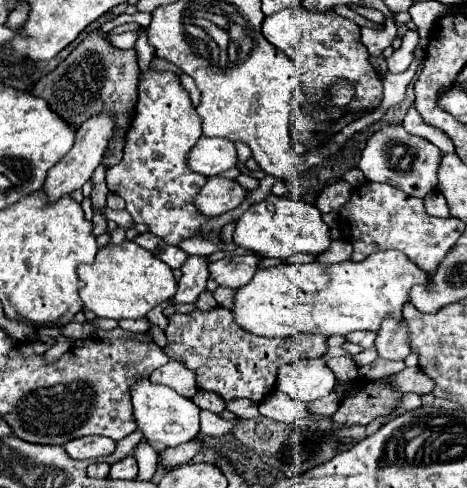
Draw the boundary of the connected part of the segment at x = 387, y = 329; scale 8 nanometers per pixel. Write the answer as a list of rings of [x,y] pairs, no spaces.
[[[386,318],[382,322],[382,328],[380,328],[378,338],[376,338],[376,350],[378,350],[378,358],[404,360],[410,354],[406,324],[398,326],[396,320]]]

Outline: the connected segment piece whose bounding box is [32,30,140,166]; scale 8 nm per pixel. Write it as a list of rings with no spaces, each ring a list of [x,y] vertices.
[[[92,30],[54,72],[46,74],[32,86],[32,94],[44,98],[54,112],[58,112],[64,120],[76,126],[88,120],[90,116],[94,116],[96,112],[102,110],[116,112],[118,118],[116,134],[108,146],[110,154],[104,158],[106,166],[114,166],[122,160],[124,132],[130,112],[136,104],[138,80],[140,80],[140,66],[138,66],[136,50],[112,48],[112,44],[108,44],[108,34],[100,34],[98,30]]]

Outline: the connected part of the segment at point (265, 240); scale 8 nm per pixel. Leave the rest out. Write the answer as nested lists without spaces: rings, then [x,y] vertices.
[[[270,194],[266,200],[250,206],[236,224],[234,232],[234,242],[240,248],[258,252],[262,256],[272,256],[272,258],[290,258],[292,254],[312,254],[320,256],[326,252],[332,244],[330,238],[330,228],[328,224],[320,218],[320,212],[316,206],[294,200],[294,198],[278,198]]]

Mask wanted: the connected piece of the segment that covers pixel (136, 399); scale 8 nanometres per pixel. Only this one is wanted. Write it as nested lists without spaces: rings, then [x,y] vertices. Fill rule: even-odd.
[[[144,378],[132,388],[132,404],[138,430],[144,434],[144,440],[156,448],[176,448],[200,434],[200,408],[192,400],[172,392],[168,386],[152,384]]]

